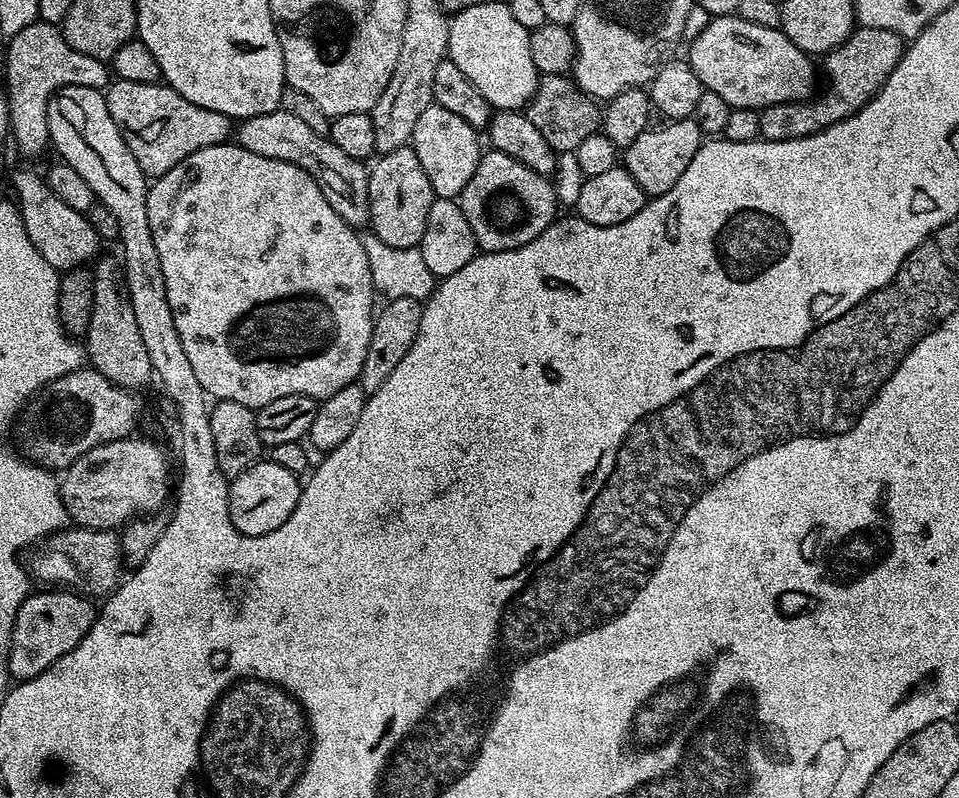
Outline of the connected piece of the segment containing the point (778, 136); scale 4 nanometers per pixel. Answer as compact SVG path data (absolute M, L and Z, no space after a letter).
M857 27L834 51L823 57L822 72L828 75L828 85L819 94L806 100L797 100L794 104L770 106L760 112L759 139L782 142L790 138L806 138L826 130L838 122L853 116L866 102L876 96L876 92L886 78L898 66L904 57L906 41L904 37L890 30Z

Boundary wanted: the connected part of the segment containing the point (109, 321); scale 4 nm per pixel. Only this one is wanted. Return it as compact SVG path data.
M115 255L103 256L95 261L92 272L94 310L90 314L86 333L86 360L119 388L140 390L136 388L142 387L148 379L151 381L154 376L150 354L146 354L146 345L142 343L142 334L138 331L137 320L134 319L134 306L130 306L130 294L124 281L121 261Z

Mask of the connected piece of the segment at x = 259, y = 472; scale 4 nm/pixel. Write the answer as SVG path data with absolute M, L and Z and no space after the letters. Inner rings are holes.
M261 459L251 464L242 474L231 477L228 485L230 522L247 536L270 534L270 530L278 530L278 526L282 526L282 522L286 522L290 514L294 514L301 487L297 473L285 470L273 460Z

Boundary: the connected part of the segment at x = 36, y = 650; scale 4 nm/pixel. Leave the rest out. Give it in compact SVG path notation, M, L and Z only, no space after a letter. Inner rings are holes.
M52 590L56 592L36 592L33 591L24 601L14 618L14 630L12 631L12 644L8 647L8 674L13 681L29 680L38 674L42 674L62 654L70 654L78 642L82 642L85 634L92 629L92 624L96 621L97 609L92 608L92 604L83 595L75 596L72 590Z

